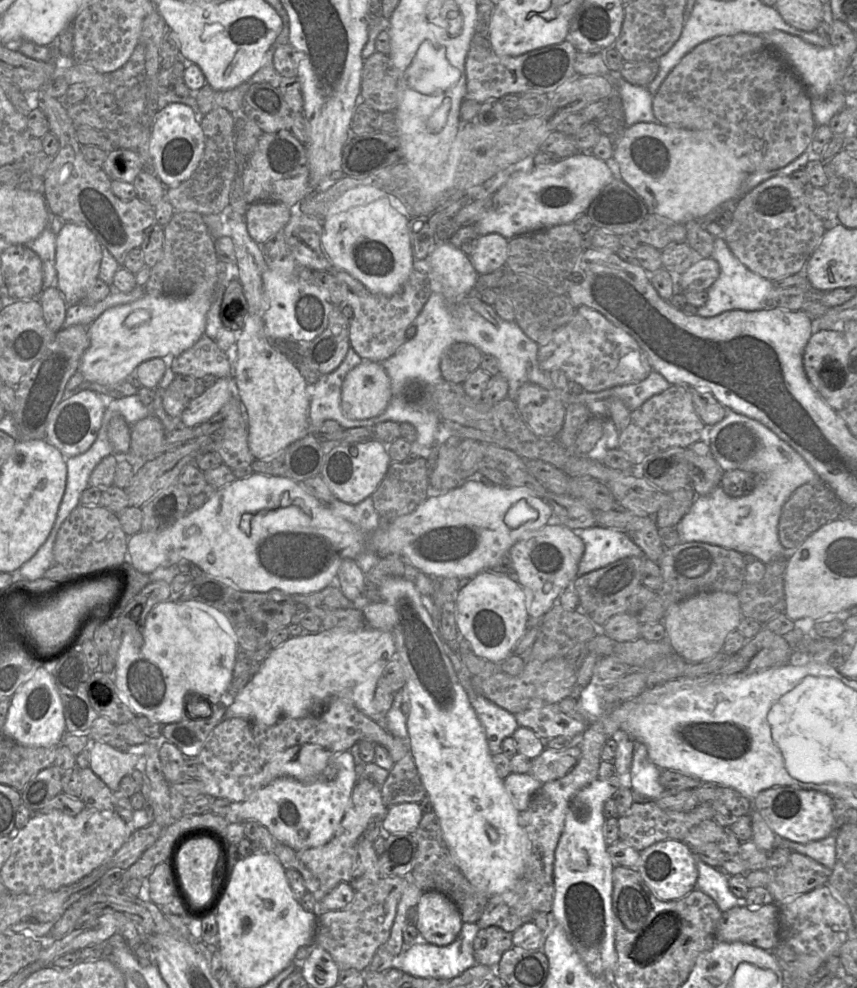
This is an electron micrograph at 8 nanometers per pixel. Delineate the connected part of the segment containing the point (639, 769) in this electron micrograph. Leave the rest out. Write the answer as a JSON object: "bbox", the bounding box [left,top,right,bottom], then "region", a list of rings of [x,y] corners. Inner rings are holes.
{"bbox":[630,742,665,800],"region":[[[638,742],[634,747],[630,769],[630,786],[633,792],[647,800],[656,800],[665,793],[660,783],[662,770],[648,756],[647,747]]]}

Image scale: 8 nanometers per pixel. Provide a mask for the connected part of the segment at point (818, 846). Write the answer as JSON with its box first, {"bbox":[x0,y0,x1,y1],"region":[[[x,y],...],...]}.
{"bbox":[776,832,836,871],"region":[[[836,832],[826,838],[804,844],[776,835],[776,846],[790,848],[814,859],[832,871],[836,862],[836,840]]]}

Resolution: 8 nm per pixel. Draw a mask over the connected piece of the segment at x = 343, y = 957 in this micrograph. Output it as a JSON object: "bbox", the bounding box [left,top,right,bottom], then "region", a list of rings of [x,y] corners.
{"bbox":[314,877,409,972],"region":[[[384,877],[372,885],[356,891],[354,898],[342,910],[319,911],[314,943],[332,957],[340,971],[356,969],[363,972],[379,947],[389,939],[398,903],[409,877]]]}

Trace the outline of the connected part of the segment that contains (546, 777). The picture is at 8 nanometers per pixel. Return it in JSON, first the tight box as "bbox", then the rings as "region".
{"bbox":[529,746,580,784],"region":[[[580,746],[545,749],[532,760],[529,773],[542,784],[557,780],[565,776],[577,764],[580,755]]]}

